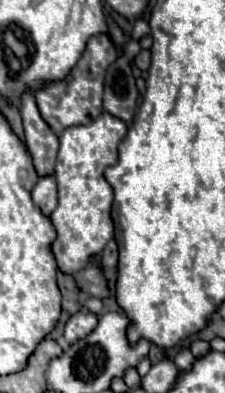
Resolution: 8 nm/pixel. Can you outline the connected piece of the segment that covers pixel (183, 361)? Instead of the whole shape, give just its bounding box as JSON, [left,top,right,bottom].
[174,348,195,375]

